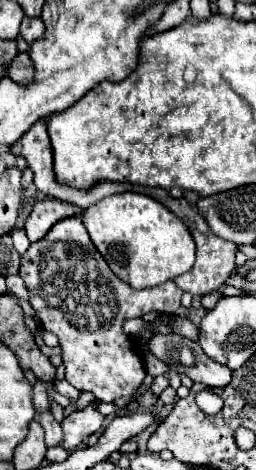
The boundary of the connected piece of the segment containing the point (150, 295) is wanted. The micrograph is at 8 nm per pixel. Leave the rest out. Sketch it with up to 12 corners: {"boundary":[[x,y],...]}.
{"boundary":[[82,216],[22,256],[30,304],[66,380],[104,402],[146,368],[124,320],[180,312],[174,280],[122,282]]}

